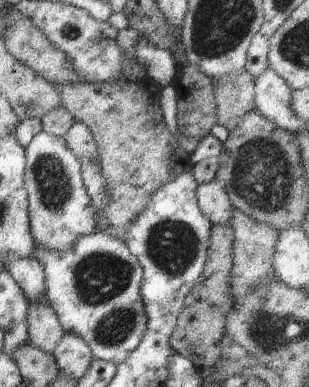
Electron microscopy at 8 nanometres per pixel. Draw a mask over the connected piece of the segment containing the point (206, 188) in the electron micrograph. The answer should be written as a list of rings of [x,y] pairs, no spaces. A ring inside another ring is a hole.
[[[217,179],[199,184],[196,190],[196,201],[200,211],[213,224],[231,225],[232,204],[227,196],[225,185]]]

